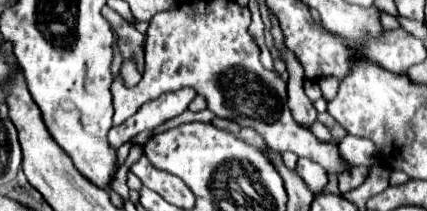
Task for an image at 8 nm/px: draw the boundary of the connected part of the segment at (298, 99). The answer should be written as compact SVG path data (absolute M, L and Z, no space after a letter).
M272 18L272 22L274 22L272 36L274 36L276 48L282 52L282 58L286 60L286 66L288 66L288 72L290 72L290 78L288 78L288 108L290 108L294 120L300 126L310 128L316 122L318 114L316 114L312 102L308 100L308 96L304 94L304 70L296 62L296 56L290 54L290 50L284 46L284 36L280 34L276 18Z

